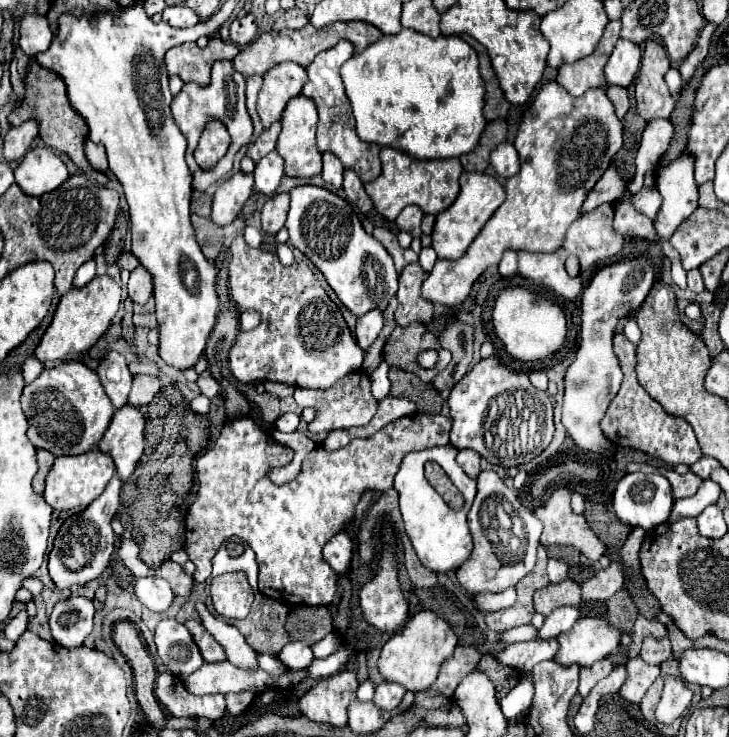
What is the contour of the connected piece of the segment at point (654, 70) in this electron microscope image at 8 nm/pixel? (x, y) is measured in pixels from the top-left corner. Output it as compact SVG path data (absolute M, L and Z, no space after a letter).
M647 41L641 69L635 81L637 111L647 121L655 117L667 119L675 107L675 101L663 79L669 71L669 59L665 57L665 49L661 49L661 45L655 43L657 41Z

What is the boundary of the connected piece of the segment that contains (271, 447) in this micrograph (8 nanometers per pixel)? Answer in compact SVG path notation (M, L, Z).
M415 413L413 417L401 417L383 429L379 429L373 437L355 439L347 447L325 453L321 447L313 449L309 457L303 461L303 467L295 481L287 485L275 485L269 481L269 469L277 467L277 445L269 433L265 433L251 417L241 417L225 423L219 439L211 449L207 449L197 459L197 497L187 511L185 517L185 551L189 559L195 563L197 571L193 579L203 583L211 575L211 559L223 541L231 537L247 539L247 545L255 551L255 559L259 565L259 585L261 593L273 597L281 603L289 605L327 605L335 595L337 573L321 561L323 545L341 529L345 529L353 515L355 505L365 489L387 491L393 487L393 477L399 471L401 459L409 451L429 449L437 445L449 443L451 419L443 415L423 415Z

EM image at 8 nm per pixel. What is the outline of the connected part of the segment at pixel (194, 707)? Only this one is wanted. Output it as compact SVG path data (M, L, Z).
M161 673L155 681L155 693L159 703L173 717L205 717L221 719L225 715L225 697L223 695L191 695L179 679L173 679L171 673Z

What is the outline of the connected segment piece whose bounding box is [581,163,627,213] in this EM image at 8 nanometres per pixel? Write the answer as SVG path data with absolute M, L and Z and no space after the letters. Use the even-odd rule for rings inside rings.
M613 163L607 173L603 173L603 177L597 181L597 185L593 187L593 191L589 193L581 213L585 211L591 211L595 207L599 207L601 203L607 203L607 201L617 201L623 197L623 193L627 191L627 181L625 177L619 173L617 165Z

